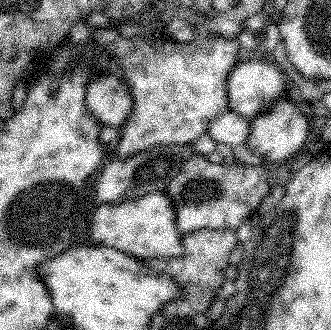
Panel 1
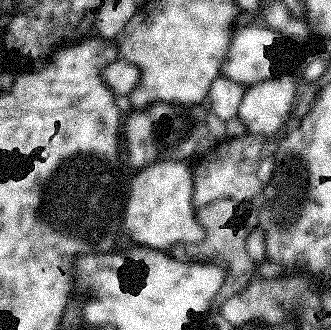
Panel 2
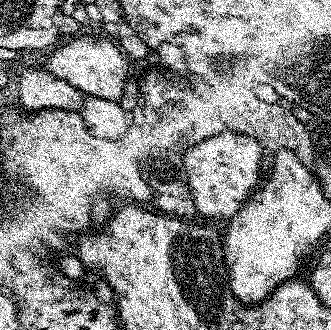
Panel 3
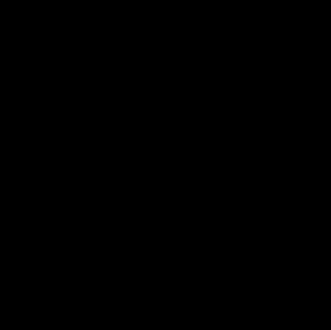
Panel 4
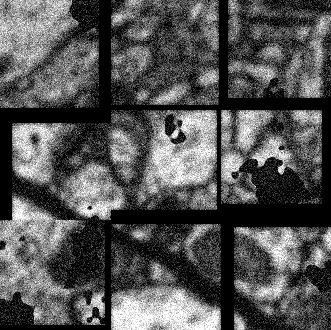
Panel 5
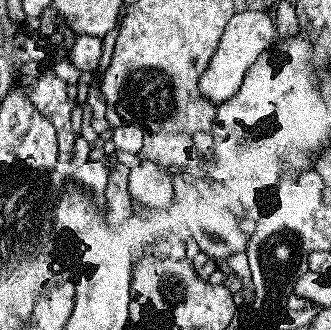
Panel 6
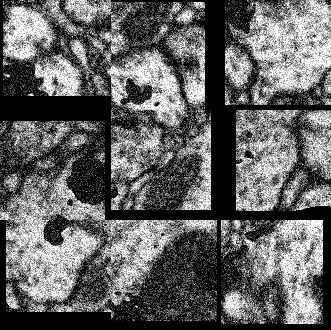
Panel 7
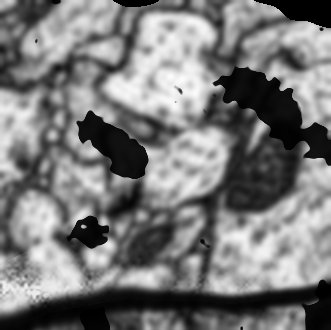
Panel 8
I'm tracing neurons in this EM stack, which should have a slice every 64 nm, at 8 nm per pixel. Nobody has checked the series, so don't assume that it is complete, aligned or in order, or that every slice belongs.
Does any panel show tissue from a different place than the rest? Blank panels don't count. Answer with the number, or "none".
6

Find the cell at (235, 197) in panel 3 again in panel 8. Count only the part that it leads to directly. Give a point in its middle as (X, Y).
(187, 164)

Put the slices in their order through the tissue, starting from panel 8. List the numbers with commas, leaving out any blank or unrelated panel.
8, 2, 7, 1, 5, 3

